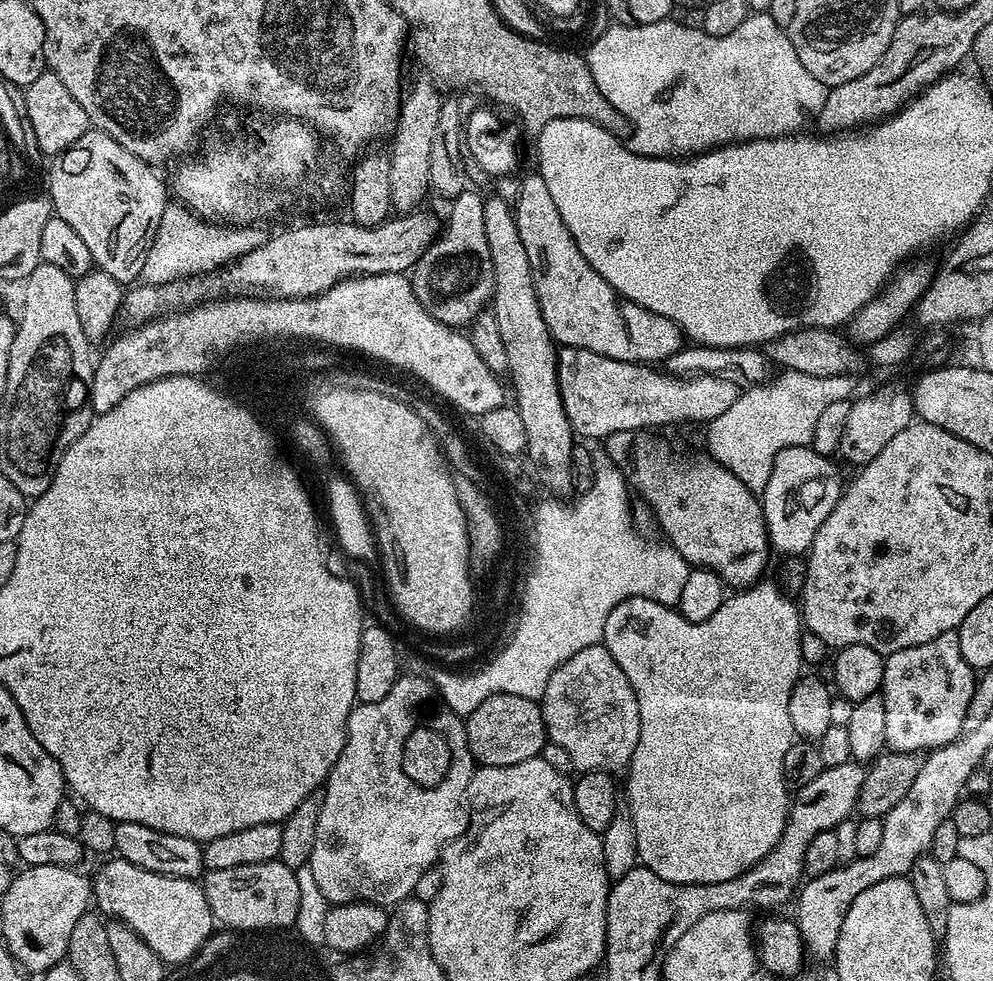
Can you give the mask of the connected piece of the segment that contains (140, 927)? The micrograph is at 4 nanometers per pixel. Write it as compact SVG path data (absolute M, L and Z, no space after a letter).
M119 858L109 860L94 876L95 907L105 917L112 916L108 918L134 929L165 965L187 965L214 932L214 917L203 887L194 880L147 872Z

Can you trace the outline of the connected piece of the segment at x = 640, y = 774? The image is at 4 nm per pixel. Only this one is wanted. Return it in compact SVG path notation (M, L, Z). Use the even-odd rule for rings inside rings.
M757 582L747 590L737 591L736 596L729 595L722 606L708 616L706 622L690 622L675 607L659 604L650 598L631 596L606 618L603 645L610 650L614 662L622 666L622 674L630 682L634 694L638 698L638 714L640 715L640 733L638 746L634 746L634 754L626 765L628 772L628 808L630 818L634 822L636 838L636 855L639 863L645 868L654 870L658 878L666 878L666 882L675 884L710 884L738 879L749 868L760 860L766 859L772 847L778 843L787 822L790 811L789 785L784 778L786 750L794 742L796 731L790 726L790 694L792 687L802 675L800 657L800 636L802 633L802 612L790 597L776 584Z

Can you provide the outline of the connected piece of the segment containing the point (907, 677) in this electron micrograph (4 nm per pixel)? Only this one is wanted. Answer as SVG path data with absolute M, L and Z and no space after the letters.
M959 631L943 632L922 646L887 653L879 689L886 708L887 747L893 752L927 754L959 739L976 682L974 669L962 658Z

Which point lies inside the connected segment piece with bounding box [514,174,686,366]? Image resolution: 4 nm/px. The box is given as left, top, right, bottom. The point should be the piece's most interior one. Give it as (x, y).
(582, 311)

